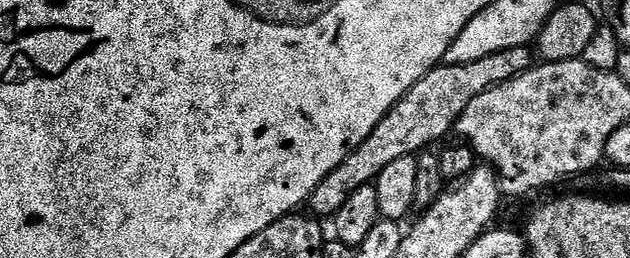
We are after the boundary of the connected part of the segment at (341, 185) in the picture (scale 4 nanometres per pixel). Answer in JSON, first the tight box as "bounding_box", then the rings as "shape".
{"bounding_box":[310,46,534,218],"shape":[[[529,46],[510,47],[510,51],[498,51],[498,55],[486,55],[486,59],[477,59],[474,63],[462,63],[461,65],[439,64],[432,69],[398,103],[391,109],[384,118],[370,131],[370,135],[358,148],[343,161],[338,168],[330,171],[322,183],[313,191],[310,198],[311,212],[317,218],[335,218],[336,212],[358,191],[362,186],[375,182],[376,177],[383,169],[390,167],[394,159],[419,155],[435,141],[440,141],[449,132],[455,130],[457,121],[486,91],[490,91],[496,85],[506,83],[526,70],[533,68],[534,53]]]}

